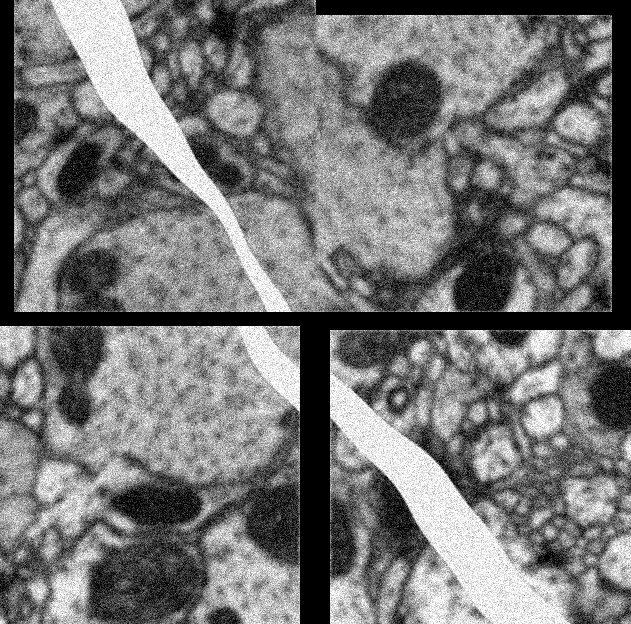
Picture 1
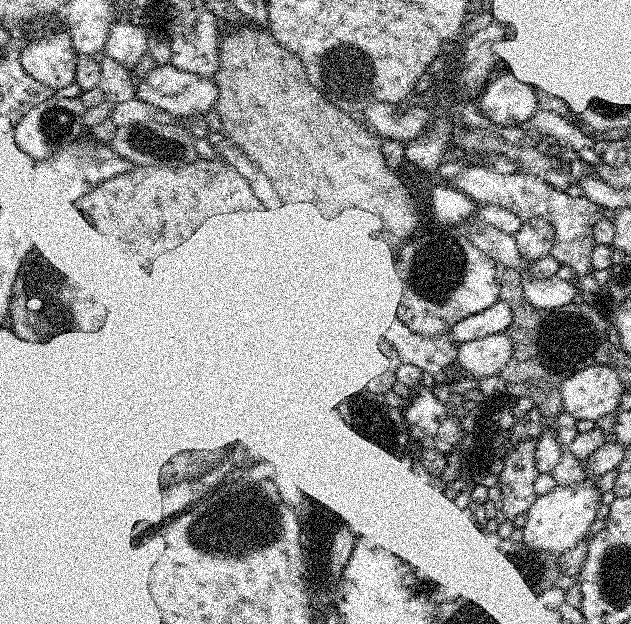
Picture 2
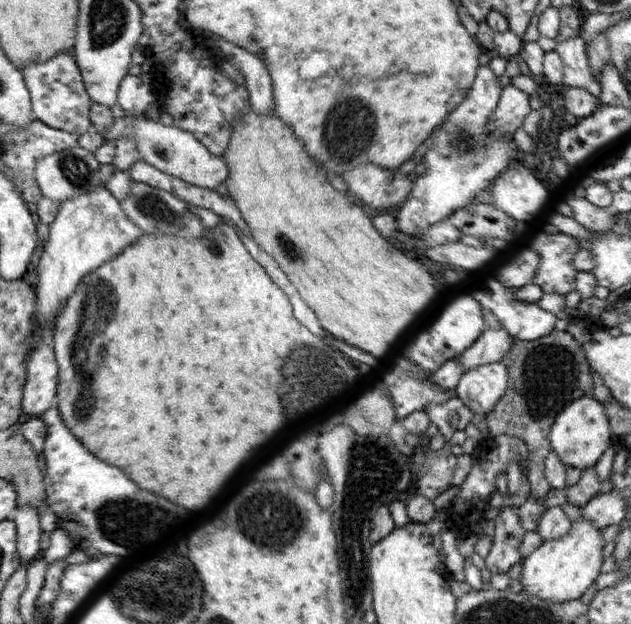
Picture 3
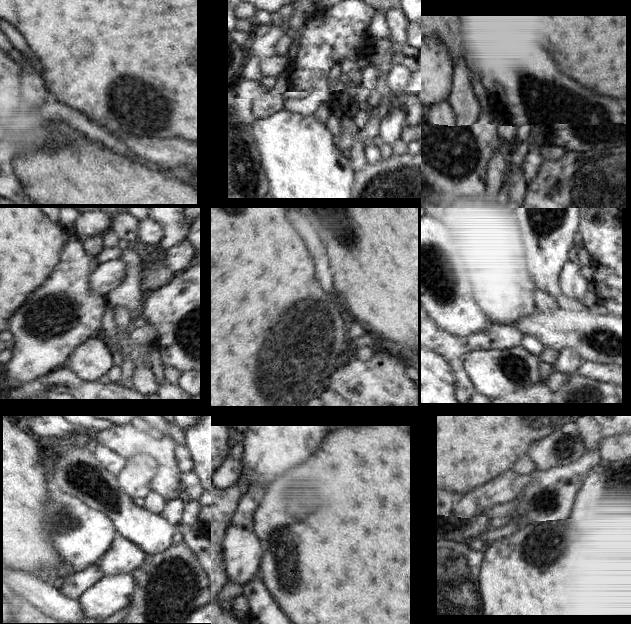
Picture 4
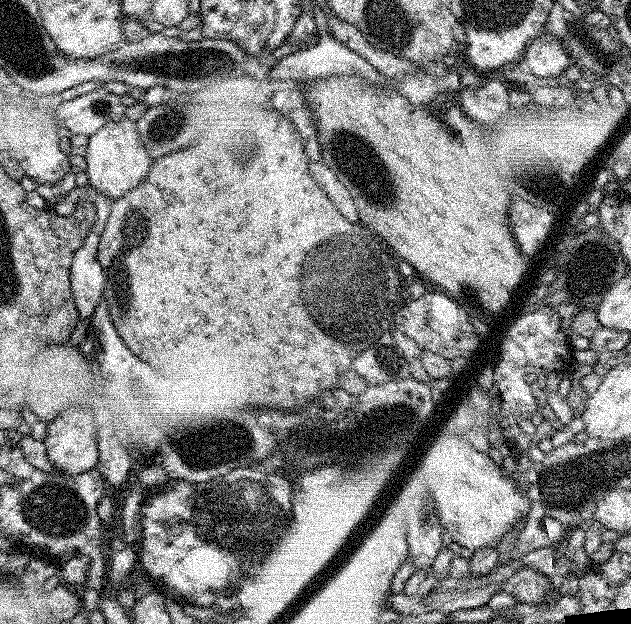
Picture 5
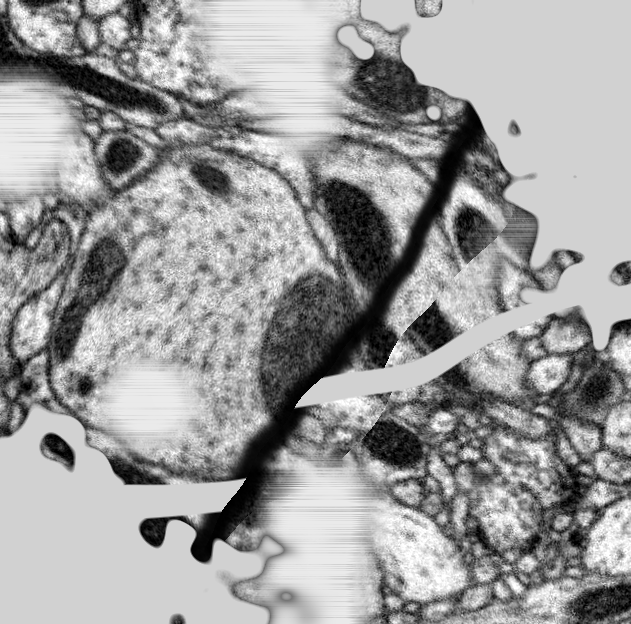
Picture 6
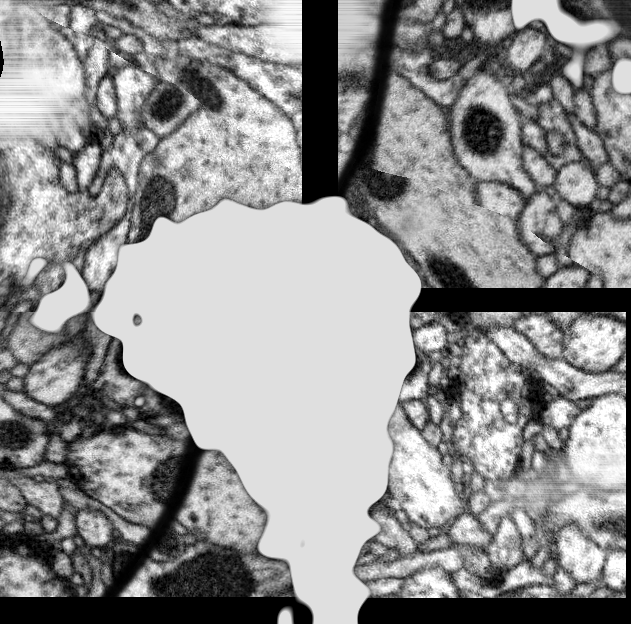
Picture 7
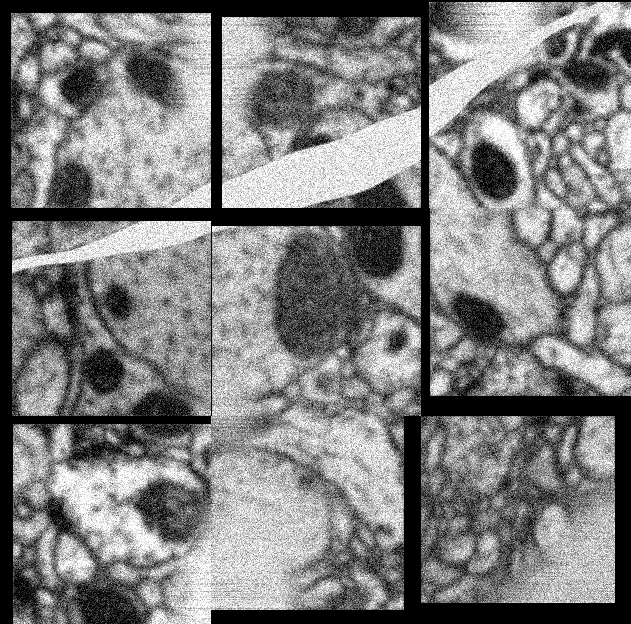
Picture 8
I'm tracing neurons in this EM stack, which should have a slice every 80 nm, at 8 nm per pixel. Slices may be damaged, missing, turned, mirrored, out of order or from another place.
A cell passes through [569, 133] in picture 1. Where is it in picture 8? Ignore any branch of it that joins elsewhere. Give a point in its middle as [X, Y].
[534, 105]

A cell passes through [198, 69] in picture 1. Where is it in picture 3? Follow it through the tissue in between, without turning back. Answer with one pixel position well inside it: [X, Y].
[134, 96]

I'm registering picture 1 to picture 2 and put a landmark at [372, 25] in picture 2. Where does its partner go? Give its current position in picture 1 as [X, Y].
[444, 46]

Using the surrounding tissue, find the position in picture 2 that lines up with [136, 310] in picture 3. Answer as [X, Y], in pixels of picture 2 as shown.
[114, 235]

